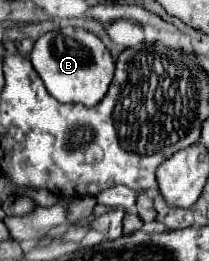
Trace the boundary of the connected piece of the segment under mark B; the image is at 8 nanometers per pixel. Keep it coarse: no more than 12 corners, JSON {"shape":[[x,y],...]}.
{"shape":[[82,28],[40,36],[30,60],[50,96],[96,106],[114,78]]}

